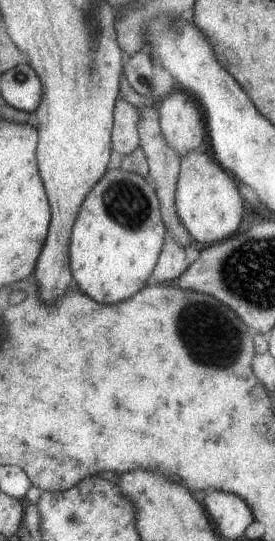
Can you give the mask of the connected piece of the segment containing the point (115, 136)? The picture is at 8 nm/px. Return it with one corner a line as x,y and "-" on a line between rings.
117,98
112,110
112,129
110,132
110,150
128,155
137,148
139,120
138,110
123,98

